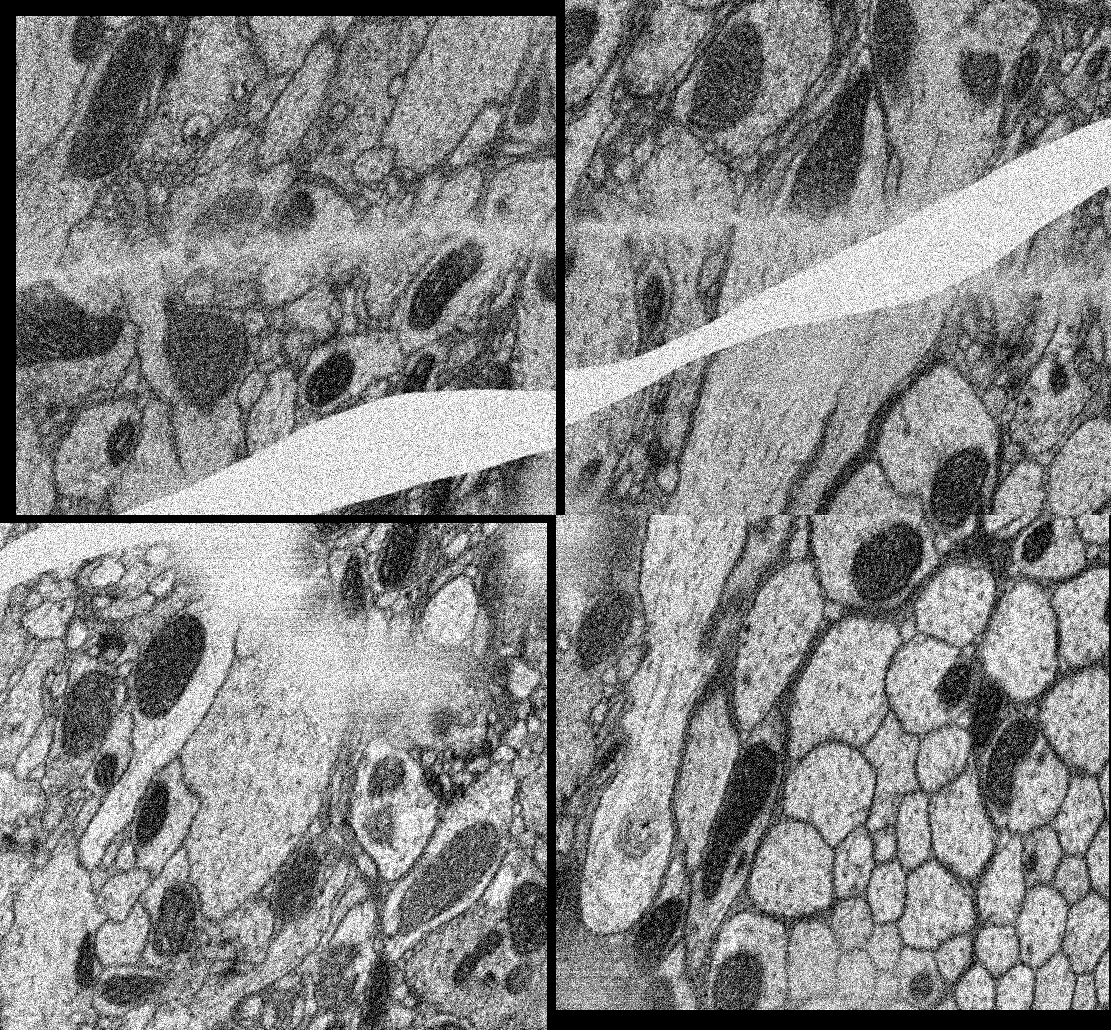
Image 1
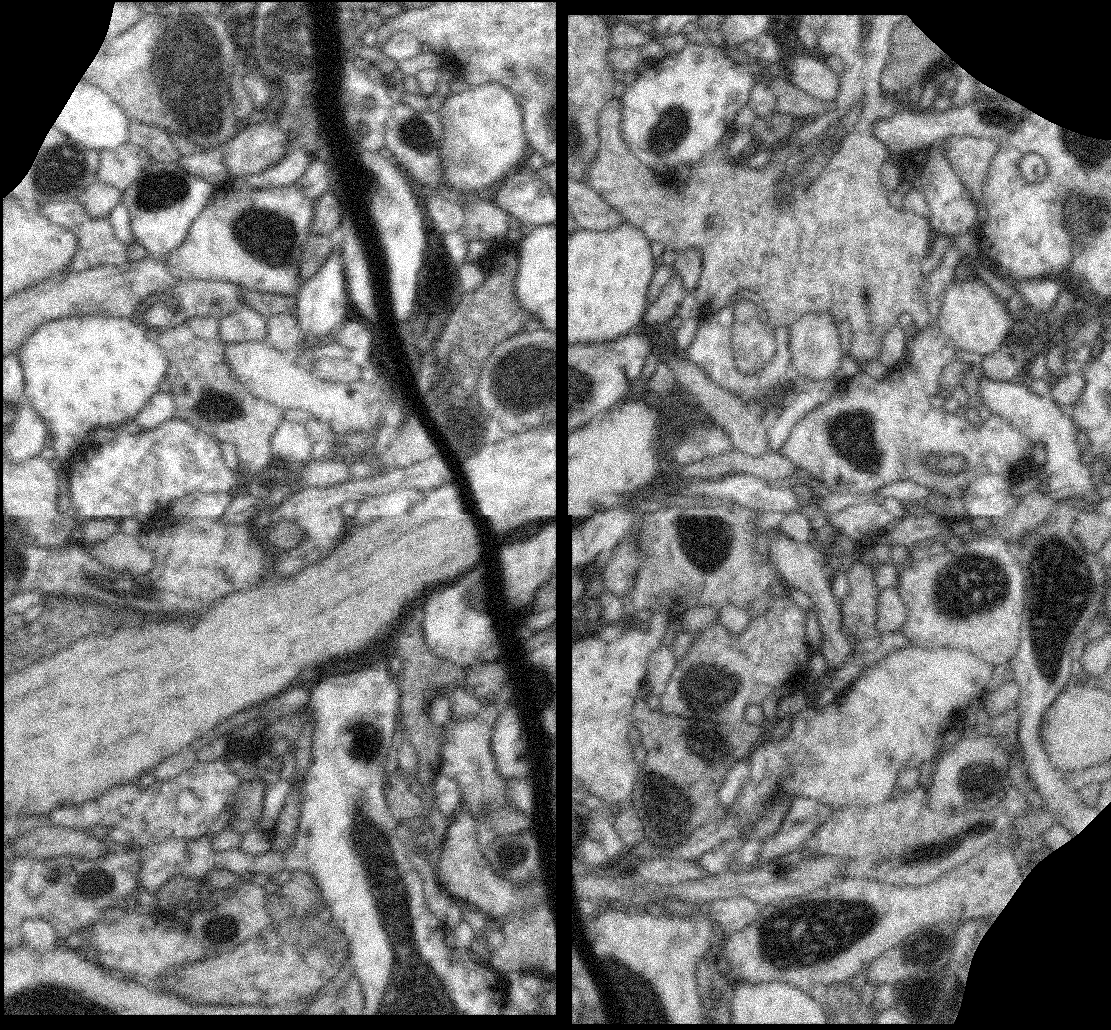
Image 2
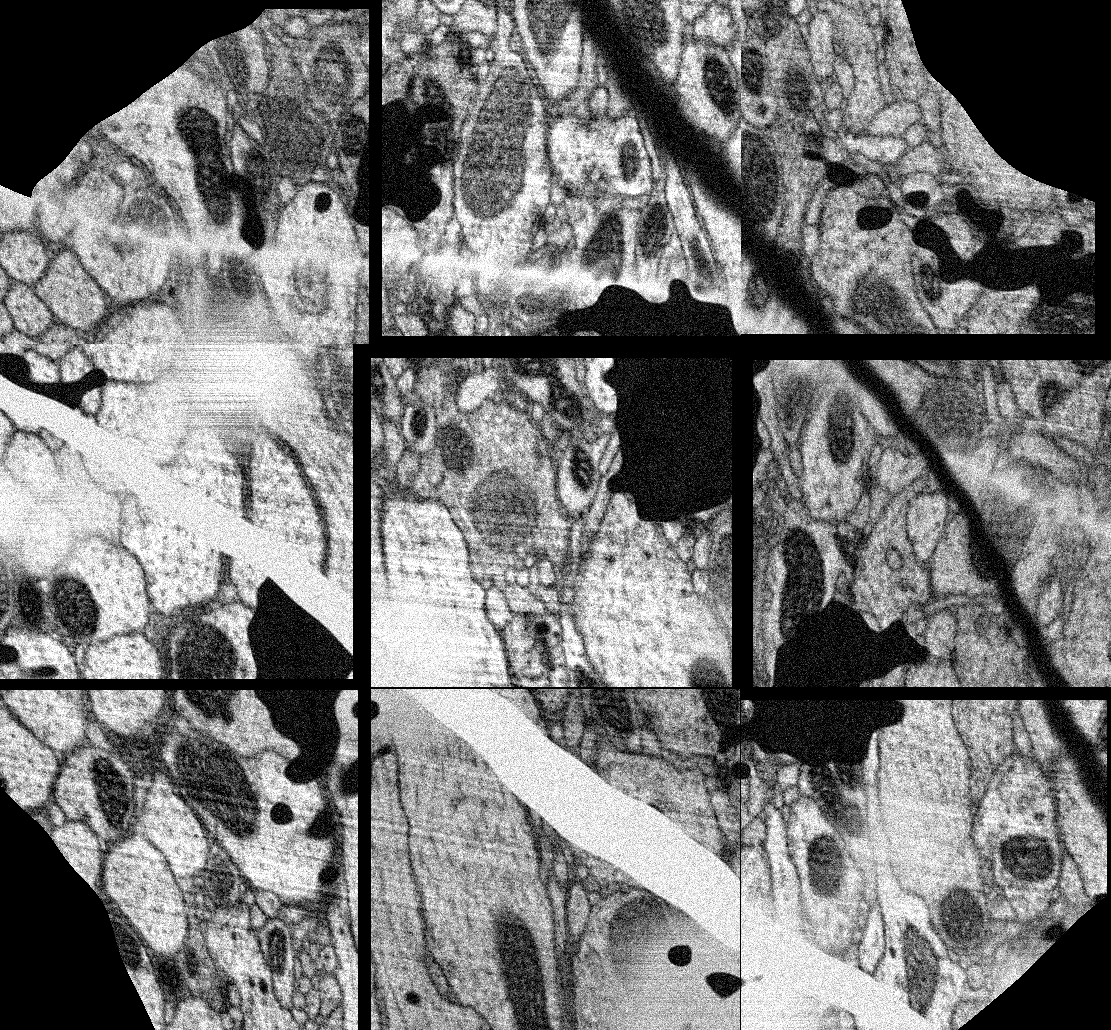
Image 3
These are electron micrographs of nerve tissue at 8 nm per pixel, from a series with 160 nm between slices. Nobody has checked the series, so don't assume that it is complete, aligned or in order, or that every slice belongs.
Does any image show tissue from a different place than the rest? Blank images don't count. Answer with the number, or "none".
2

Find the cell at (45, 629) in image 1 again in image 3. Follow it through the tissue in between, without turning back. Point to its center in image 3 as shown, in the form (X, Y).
(896, 117)

